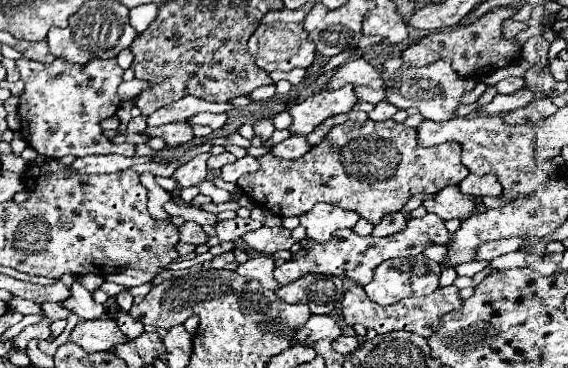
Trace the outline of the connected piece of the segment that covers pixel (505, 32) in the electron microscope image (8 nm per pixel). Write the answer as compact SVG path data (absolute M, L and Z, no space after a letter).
M512 18L502 24L502 36L504 36L504 38L514 38L514 36L516 36L518 32L522 32L522 30L526 30L526 28L524 28L524 22L514 22Z

